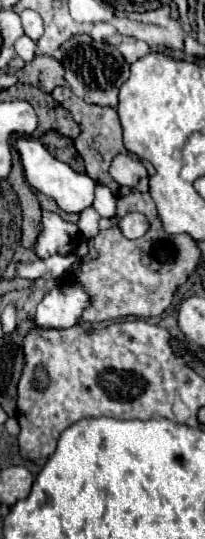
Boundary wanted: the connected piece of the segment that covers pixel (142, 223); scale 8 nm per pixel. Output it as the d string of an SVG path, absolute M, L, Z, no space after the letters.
M130 212L126 216L112 216L108 220L99 221L99 230L106 230L112 228L112 226L120 226L122 228L122 234L130 240L134 238L140 238L144 236L144 232L148 230L148 220L144 218L144 214L140 212Z

